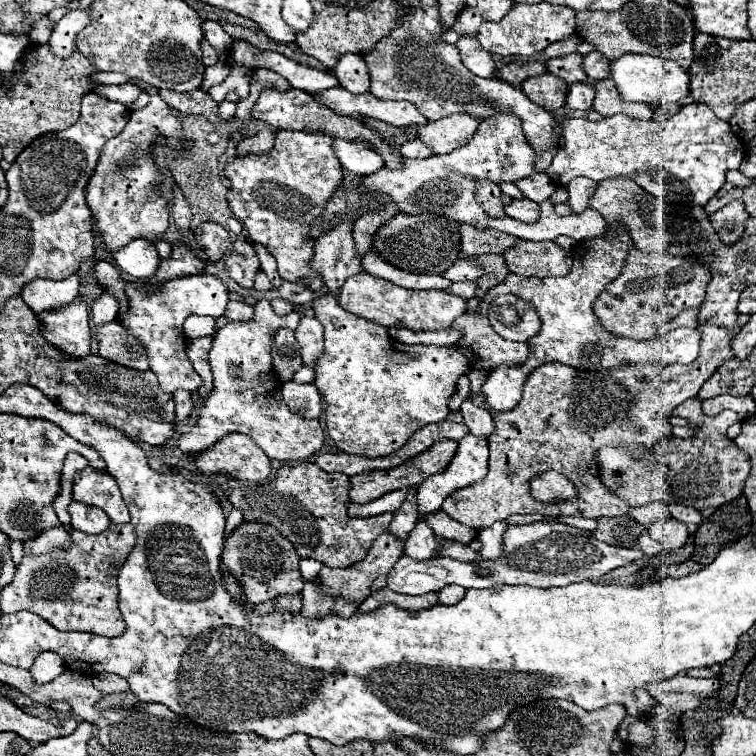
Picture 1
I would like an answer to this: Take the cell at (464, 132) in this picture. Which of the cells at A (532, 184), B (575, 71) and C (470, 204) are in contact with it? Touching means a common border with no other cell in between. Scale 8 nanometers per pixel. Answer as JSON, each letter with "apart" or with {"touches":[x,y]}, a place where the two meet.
{"A":"apart","B":"apart","C":{"touches":[462,145]}}

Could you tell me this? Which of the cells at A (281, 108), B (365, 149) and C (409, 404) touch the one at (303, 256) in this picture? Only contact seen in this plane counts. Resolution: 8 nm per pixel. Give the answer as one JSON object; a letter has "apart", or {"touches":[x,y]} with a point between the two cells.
{"A":{"touches":[303,131]},"B":{"touches":[336,155]},"C":{"touches":[320,276]}}

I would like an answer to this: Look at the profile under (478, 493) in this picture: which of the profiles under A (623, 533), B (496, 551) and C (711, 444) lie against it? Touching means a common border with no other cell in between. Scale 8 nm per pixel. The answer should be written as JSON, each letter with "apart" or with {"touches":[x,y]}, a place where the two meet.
{"A":{"touches":[612,516]},"B":{"touches":[492,525]},"C":{"touches":[682,402]}}

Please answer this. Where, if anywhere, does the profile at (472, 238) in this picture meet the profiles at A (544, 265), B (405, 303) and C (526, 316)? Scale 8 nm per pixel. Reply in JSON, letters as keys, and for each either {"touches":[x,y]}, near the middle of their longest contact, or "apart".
{"A":{"touches":[510,246]},"B":"apart","C":"apart"}

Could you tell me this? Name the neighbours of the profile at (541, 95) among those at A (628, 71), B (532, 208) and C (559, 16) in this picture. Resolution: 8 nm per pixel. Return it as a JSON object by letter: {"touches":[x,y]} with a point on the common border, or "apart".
{"A":"apart","B":"apart","C":"apart"}

